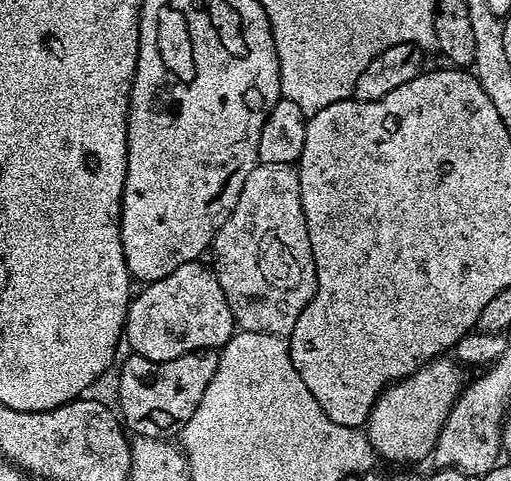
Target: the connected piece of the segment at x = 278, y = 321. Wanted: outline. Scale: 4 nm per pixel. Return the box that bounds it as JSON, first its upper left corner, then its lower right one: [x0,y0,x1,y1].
[212,164,318,336]

